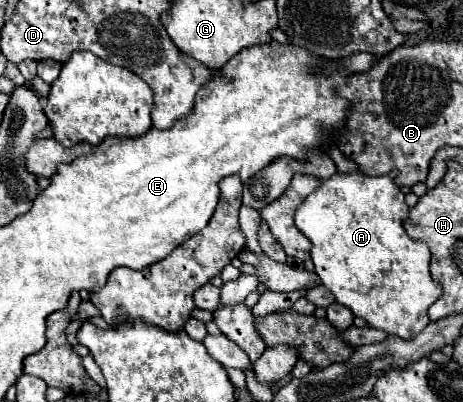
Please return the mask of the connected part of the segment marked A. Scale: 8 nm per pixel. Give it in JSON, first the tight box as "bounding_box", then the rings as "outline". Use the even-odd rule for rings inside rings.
{"bounding_box":[296,174,442,340],"outline":[[[334,174],[320,184],[296,210],[296,226],[312,242],[314,272],[320,282],[334,294],[336,302],[350,308],[354,316],[368,322],[376,330],[412,340],[428,324],[428,308],[442,294],[442,288],[430,276],[430,250],[426,244],[412,240],[402,222],[408,216],[402,190],[388,176]]]}

